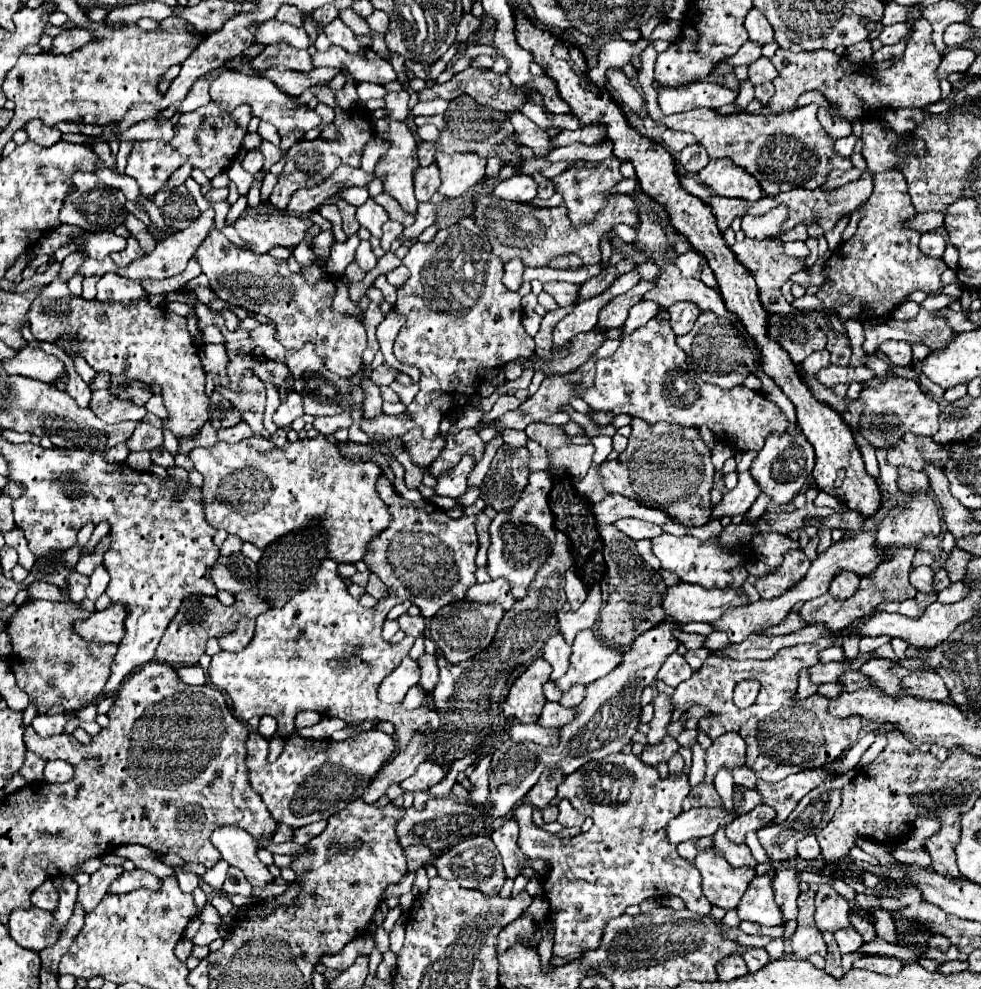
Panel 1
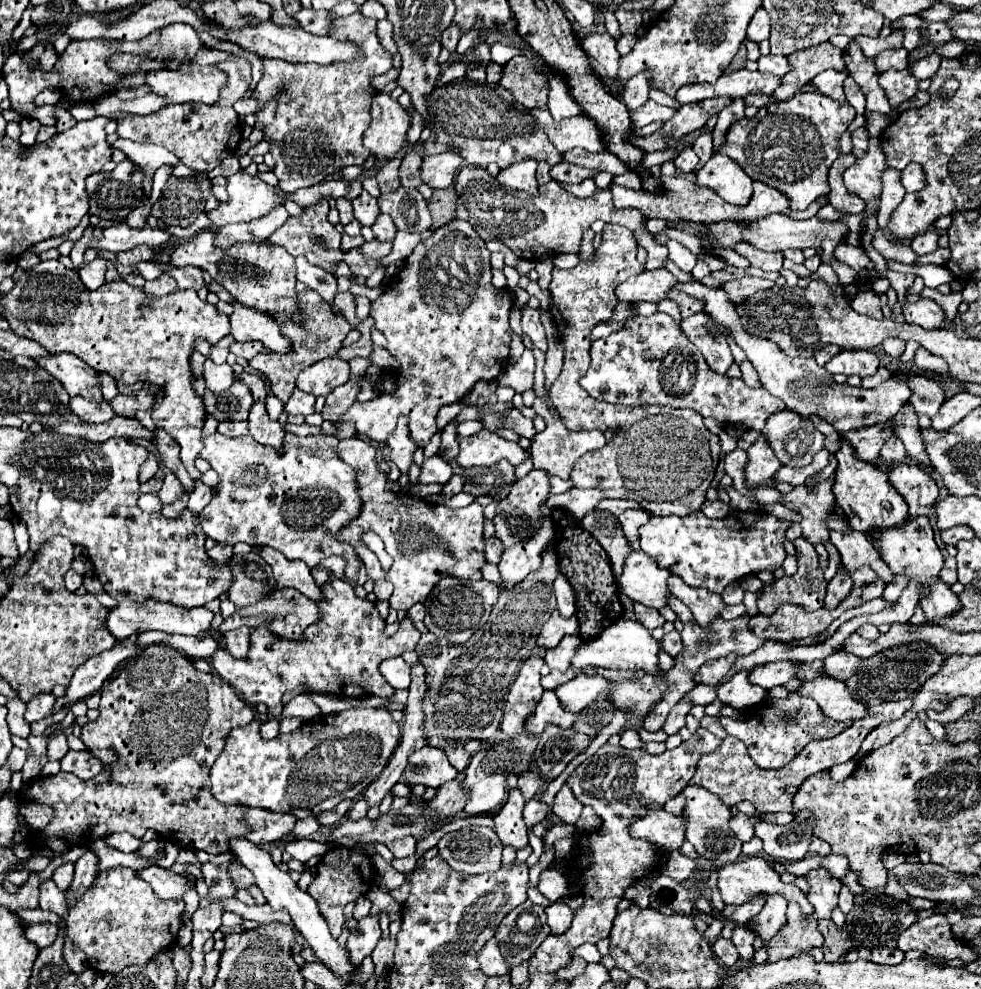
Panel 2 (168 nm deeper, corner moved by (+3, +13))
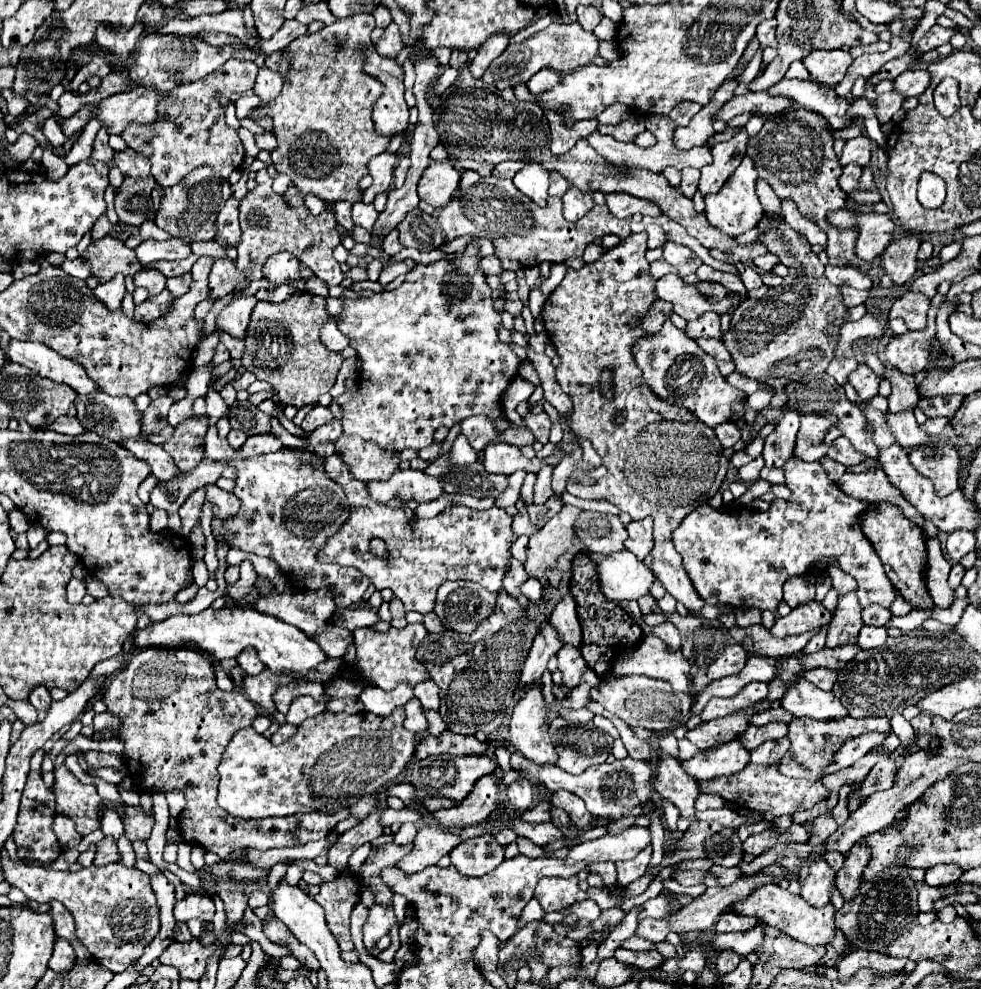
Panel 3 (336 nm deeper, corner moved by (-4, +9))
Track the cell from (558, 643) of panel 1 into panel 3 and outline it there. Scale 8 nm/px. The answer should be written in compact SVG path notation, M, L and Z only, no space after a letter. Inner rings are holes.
M564 645L556 655L558 655L558 669L562 673L562 687L570 691L580 683L580 677L586 671L586 661L582 659L580 649L572 645Z

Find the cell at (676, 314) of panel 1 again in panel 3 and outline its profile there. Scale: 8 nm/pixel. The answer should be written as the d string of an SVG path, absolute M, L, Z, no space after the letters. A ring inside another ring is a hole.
M700 281L698 287L700 287L700 291L702 291L706 297L710 297L710 299L722 299L722 297L728 293L728 289L726 289L724 285L720 285L720 283Z

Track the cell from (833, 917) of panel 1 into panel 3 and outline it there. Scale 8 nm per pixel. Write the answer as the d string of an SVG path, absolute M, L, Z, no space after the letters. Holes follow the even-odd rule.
M818 859L816 863L810 865L808 877L802 883L802 897L808 901L812 907L824 907L830 903L830 887L834 885L834 869L824 861Z

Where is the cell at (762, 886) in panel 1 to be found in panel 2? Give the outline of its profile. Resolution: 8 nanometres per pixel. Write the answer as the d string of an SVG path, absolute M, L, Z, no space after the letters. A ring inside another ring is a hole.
M755 897L755 901L747 901L747 905L727 905L721 915L731 917L735 923L747 923L763 909L763 901L765 897Z

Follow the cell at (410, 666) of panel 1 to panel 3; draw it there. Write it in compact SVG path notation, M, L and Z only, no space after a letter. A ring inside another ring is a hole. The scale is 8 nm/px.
M406 683L398 685L394 691L382 691L378 687L366 687L362 693L360 693L360 701L364 705L364 709L368 713L374 713L378 717L386 717L390 715L396 707L402 707L406 705L408 699L412 699L414 695L414 689Z

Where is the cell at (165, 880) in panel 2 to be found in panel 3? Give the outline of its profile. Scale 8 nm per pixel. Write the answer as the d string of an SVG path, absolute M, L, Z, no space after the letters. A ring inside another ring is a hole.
M188 895L186 899L174 905L174 917L176 921L190 921L190 919L212 921L214 903L210 897L204 897L204 895Z

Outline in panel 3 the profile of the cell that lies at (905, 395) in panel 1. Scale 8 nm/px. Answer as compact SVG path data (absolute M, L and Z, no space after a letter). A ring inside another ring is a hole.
M948 395L948 397L924 397L922 399L922 411L926 417L948 417L952 419L962 405L962 395Z

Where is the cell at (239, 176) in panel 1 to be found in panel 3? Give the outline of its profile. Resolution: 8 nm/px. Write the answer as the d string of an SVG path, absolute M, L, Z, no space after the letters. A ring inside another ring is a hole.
M388 151L370 159L367 168L372 170L373 183L364 191L364 199L368 199L368 203L372 203L378 193L386 193L386 189L392 187L394 165L396 165L396 153Z

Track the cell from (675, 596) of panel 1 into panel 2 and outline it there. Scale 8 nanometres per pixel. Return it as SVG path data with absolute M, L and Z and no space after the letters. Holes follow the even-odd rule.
M633 551L627 561L623 575L619 577L619 587L623 593L637 603L647 607L667 607L671 591L667 589L667 577L671 575L669 569L661 569L647 557L643 551Z

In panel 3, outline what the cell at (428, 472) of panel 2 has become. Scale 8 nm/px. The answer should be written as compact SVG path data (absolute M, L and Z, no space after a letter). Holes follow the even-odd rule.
M398 471L386 481L366 481L368 493L376 503L400 499L404 503L428 503L442 495L442 477L428 477L424 471Z

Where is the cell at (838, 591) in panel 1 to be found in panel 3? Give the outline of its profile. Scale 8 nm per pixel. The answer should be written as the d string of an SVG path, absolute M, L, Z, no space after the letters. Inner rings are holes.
M848 593L838 601L836 613L830 621L830 629L828 629L828 639L826 639L826 647L828 649L836 649L842 645L850 645L850 641L858 639L858 633L862 629L862 619L860 619L860 603L856 593Z

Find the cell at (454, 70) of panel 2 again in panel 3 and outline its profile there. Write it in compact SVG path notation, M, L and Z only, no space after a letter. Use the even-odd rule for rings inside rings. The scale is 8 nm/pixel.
M498 31L494 37L488 37L488 41L478 49L478 55L470 63L470 73L480 79L480 75L486 71L486 67L508 47L510 35Z

